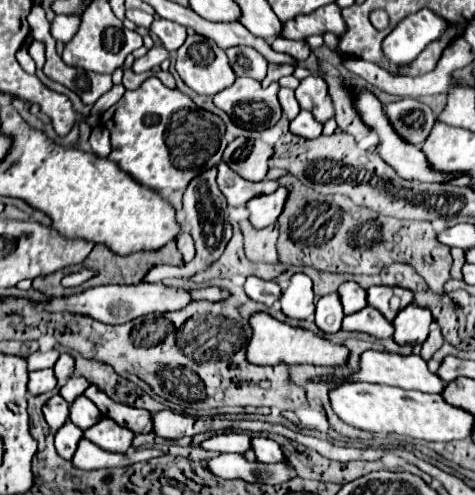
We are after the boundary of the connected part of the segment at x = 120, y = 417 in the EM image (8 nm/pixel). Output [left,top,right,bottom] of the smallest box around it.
[84,384,152,434]

